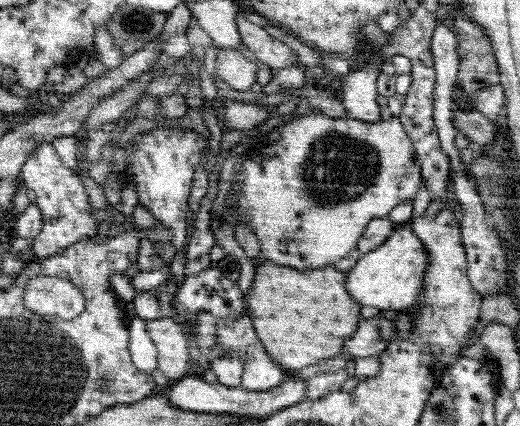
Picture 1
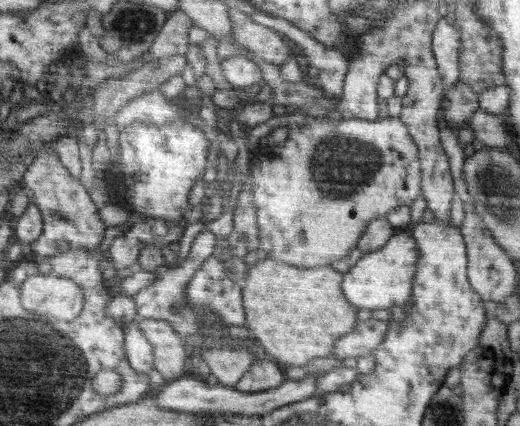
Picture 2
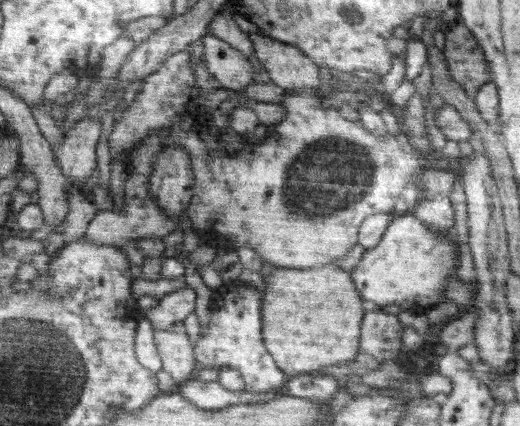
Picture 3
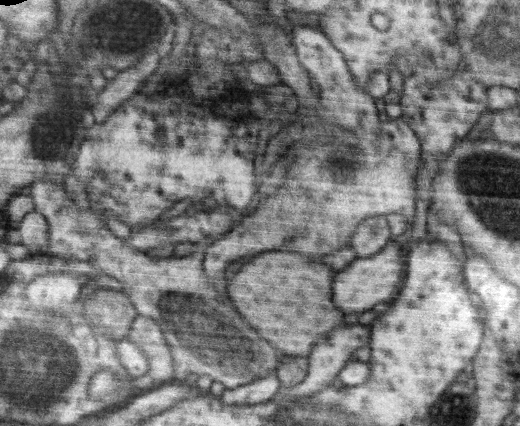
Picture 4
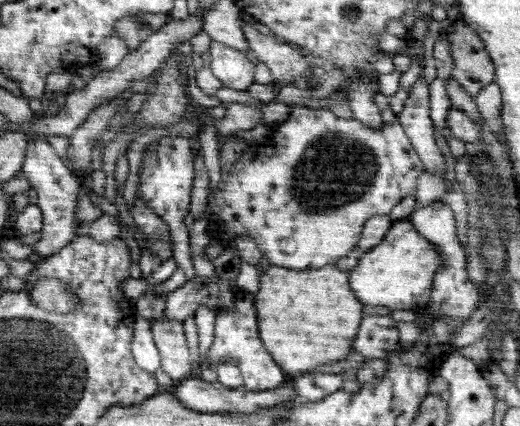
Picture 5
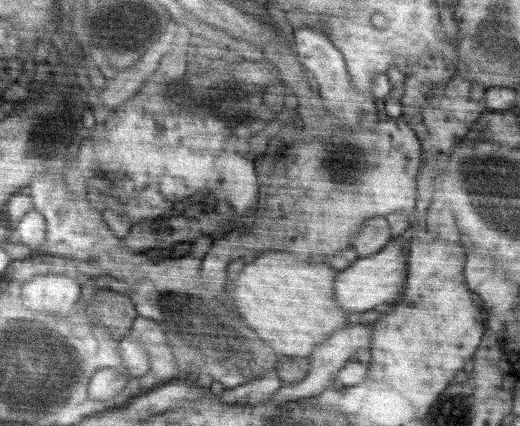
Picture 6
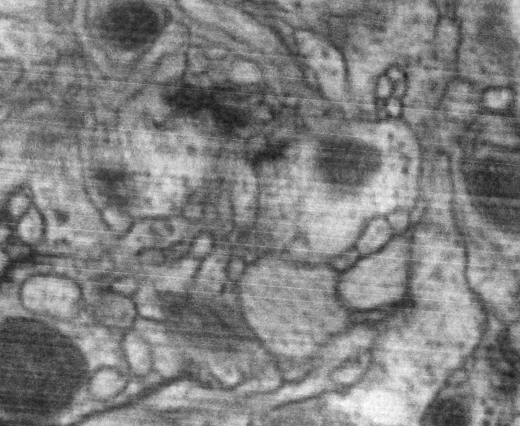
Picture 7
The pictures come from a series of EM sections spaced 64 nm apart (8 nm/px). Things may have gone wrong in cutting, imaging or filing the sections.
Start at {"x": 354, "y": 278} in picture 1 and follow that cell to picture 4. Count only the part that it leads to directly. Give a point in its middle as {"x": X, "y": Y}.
{"x": 363, "y": 282}

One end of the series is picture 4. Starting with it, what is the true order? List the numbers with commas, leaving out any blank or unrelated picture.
4, 6, 7, 2, 1, 5, 3

